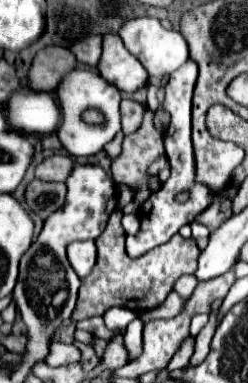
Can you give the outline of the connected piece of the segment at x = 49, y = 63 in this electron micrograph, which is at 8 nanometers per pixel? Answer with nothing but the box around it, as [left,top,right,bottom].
[28,45,76,93]

